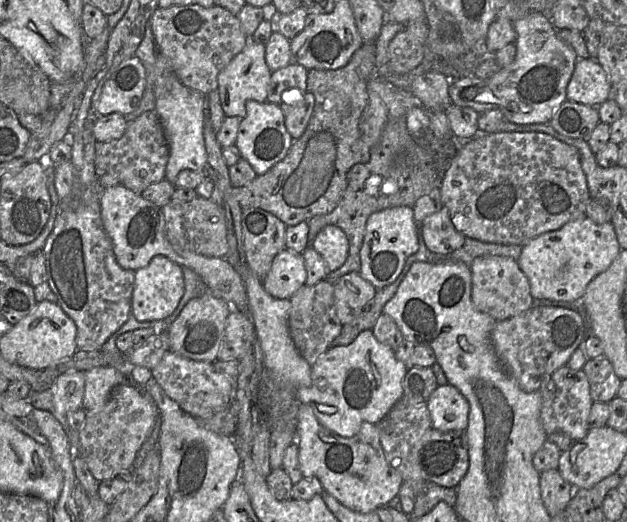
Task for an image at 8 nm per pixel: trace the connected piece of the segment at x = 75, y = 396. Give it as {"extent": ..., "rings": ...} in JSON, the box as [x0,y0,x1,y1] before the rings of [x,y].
{"extent":[49,370,85,431],"rings":[[[67,370],[60,374],[49,387],[53,392],[53,416],[66,431],[69,428],[66,414],[82,409],[85,390],[85,371]]]}

